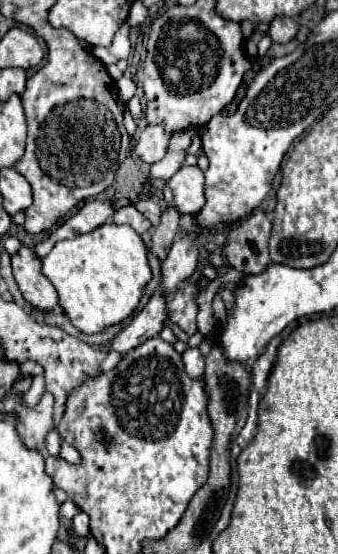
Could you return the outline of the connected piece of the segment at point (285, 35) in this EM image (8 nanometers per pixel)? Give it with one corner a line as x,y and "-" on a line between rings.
278,16
270,22
270,30
268,30
268,36
274,40
274,42
288,42
296,36
298,32
298,20
294,18
288,18
288,16

